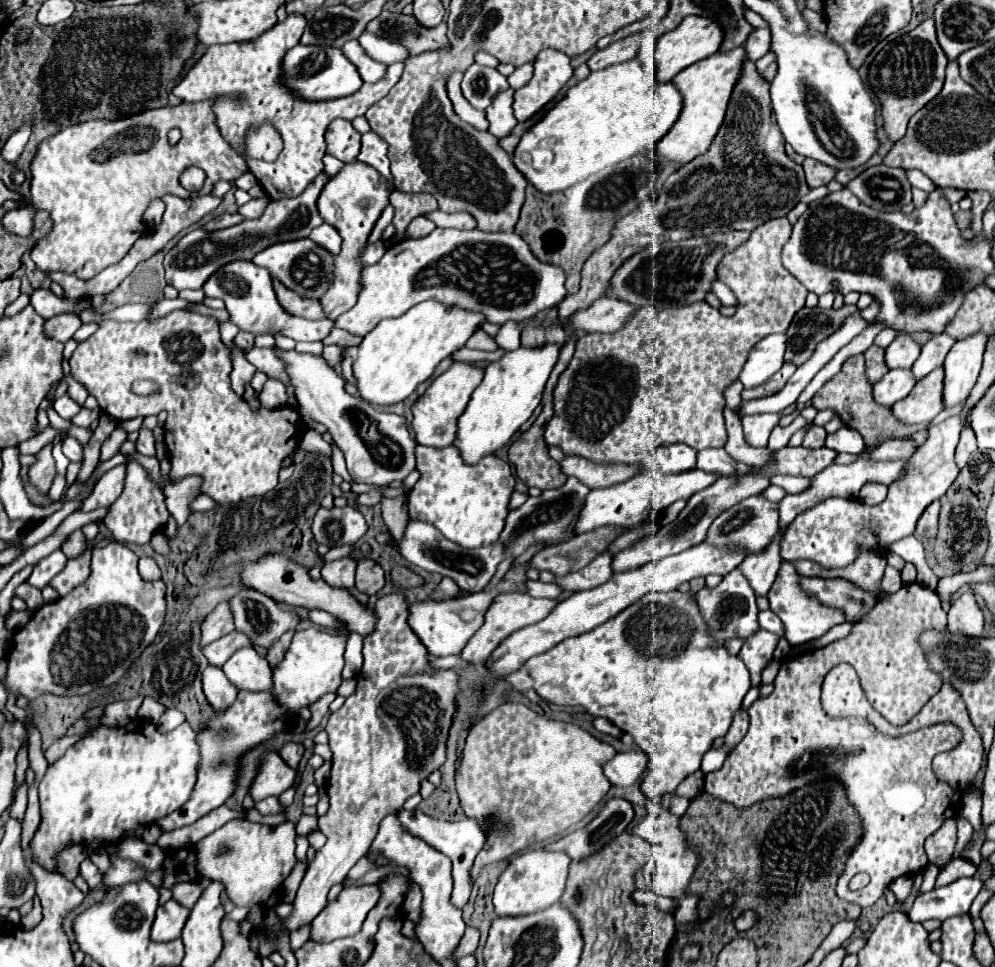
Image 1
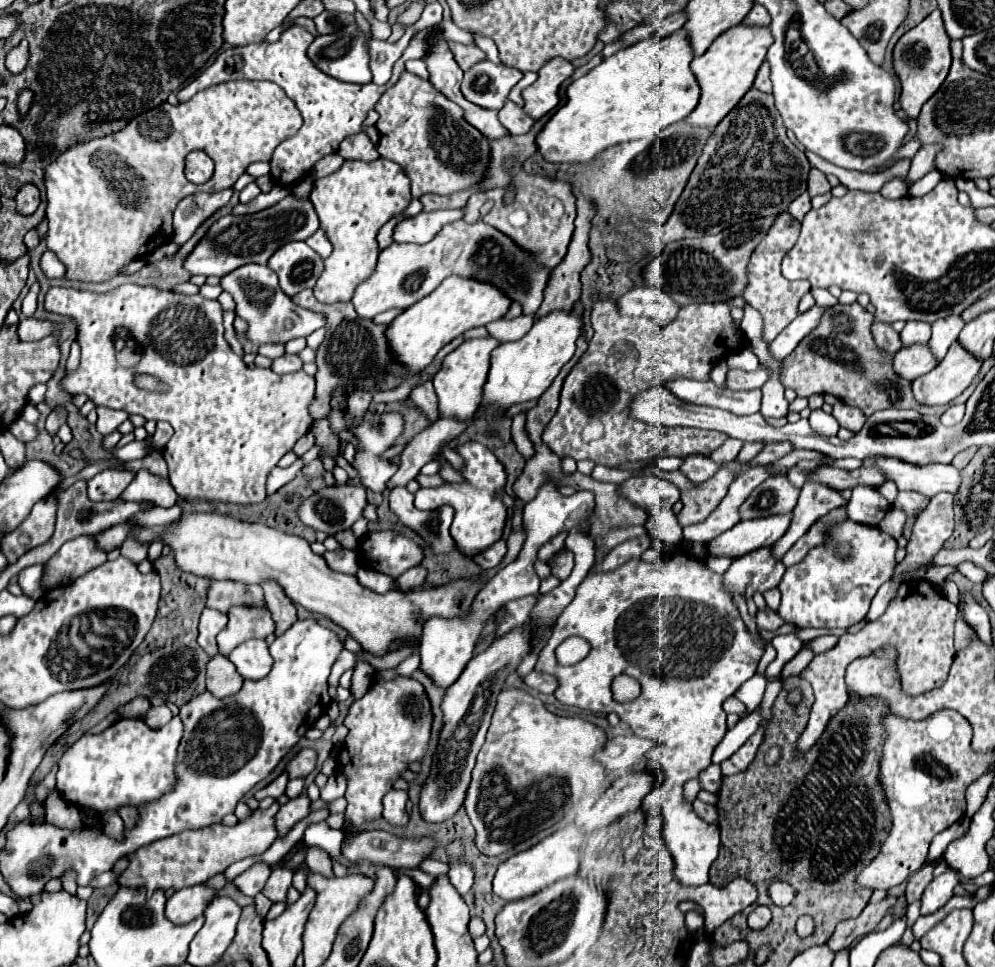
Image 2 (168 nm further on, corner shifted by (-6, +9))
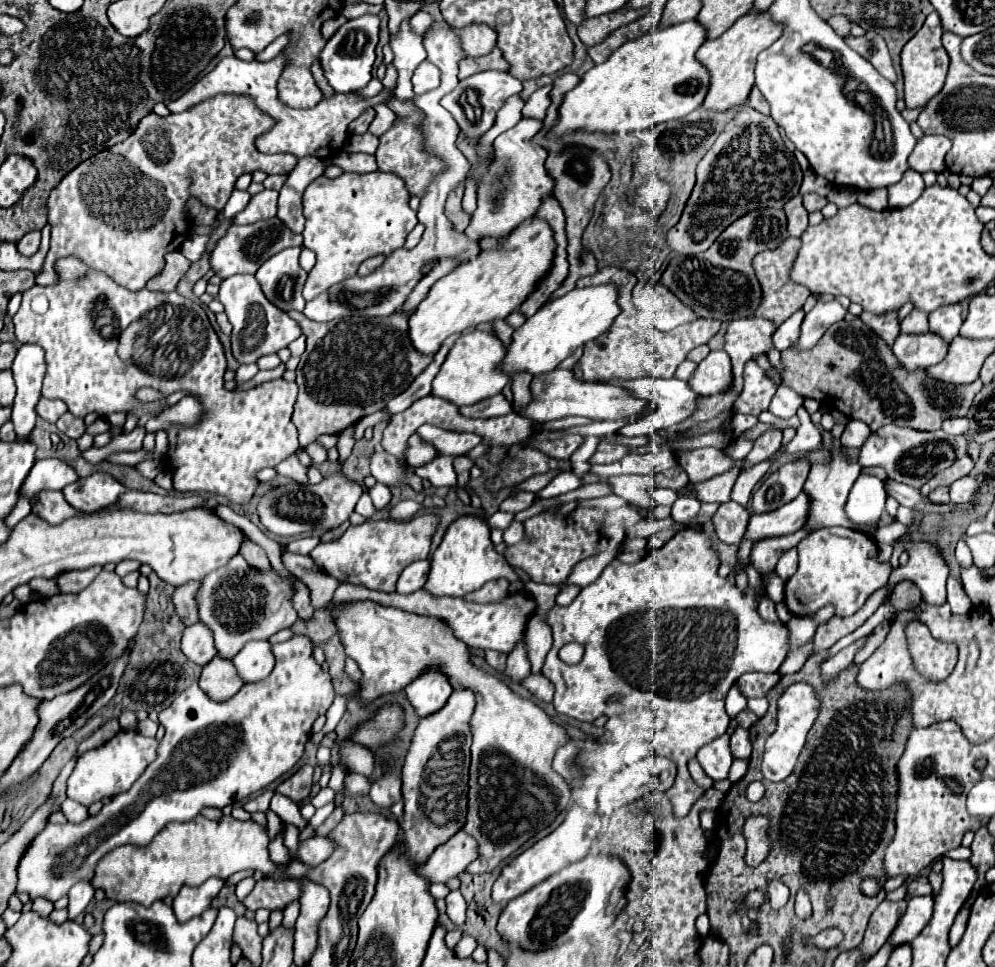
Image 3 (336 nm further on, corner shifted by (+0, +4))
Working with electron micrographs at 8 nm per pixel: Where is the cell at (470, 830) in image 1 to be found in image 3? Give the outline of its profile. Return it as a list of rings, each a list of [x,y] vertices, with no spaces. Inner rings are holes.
[[[451,891],[447,897],[445,897],[445,903],[447,903],[447,915],[449,919],[455,923],[455,925],[463,925],[465,923],[465,899],[461,895],[461,891]]]

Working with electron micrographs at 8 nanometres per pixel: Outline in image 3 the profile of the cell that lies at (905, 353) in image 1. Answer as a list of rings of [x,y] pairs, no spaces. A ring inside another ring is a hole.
[[[913,309],[903,321],[901,321],[901,331],[903,333],[925,333],[927,327],[927,313]]]

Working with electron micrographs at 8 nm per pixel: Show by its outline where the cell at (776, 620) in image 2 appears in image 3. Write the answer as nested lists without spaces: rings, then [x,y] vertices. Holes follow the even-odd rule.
[[[763,597],[759,603],[759,615],[763,621],[779,621],[777,613],[775,613],[775,603],[769,597]]]

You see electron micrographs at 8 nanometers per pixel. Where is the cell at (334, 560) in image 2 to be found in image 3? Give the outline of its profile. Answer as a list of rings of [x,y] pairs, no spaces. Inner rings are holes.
[[[285,551],[281,557],[283,557],[283,565],[309,587],[313,608],[315,610],[326,609],[335,589],[339,587],[339,581],[335,581],[335,577],[323,573],[315,565],[315,561],[311,561],[309,555],[295,555],[295,553]]]

